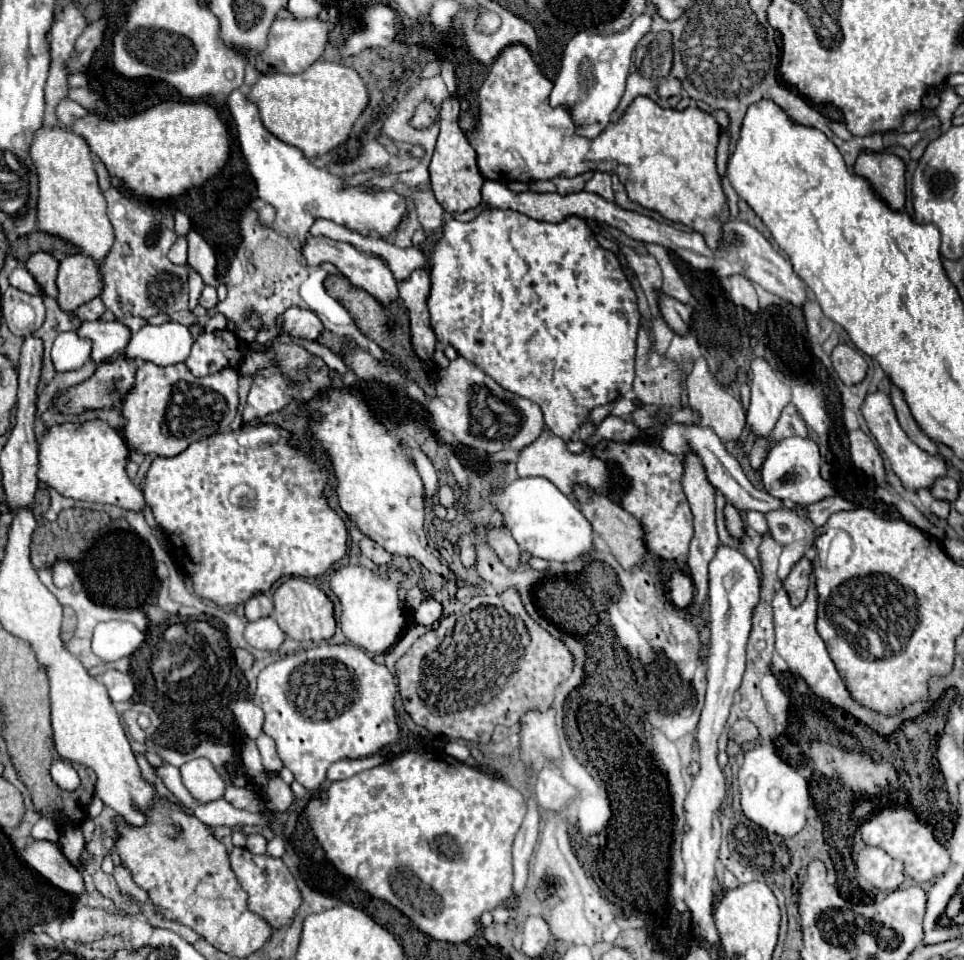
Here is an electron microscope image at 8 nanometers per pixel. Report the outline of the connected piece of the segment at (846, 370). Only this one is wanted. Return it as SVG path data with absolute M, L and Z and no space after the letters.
M844 343L834 347L832 367L846 385L860 383L864 379L866 371L868 371L868 365L866 365L864 357L856 349L852 349L852 347L844 345Z

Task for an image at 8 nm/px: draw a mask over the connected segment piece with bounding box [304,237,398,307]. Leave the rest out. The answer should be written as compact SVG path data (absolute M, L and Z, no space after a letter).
M310 237L306 243L304 243L304 259L310 267L316 267L324 261L330 261L332 265L336 265L342 275L354 285L354 287L360 287L364 291L368 291L376 301L380 301L384 307L388 307L390 303L394 303L398 299L398 281L394 279L392 271L388 269L388 265L380 259L380 257L374 257L374 255L366 255L358 249L354 249L350 243L342 243L342 241L334 241L334 239L328 239L328 237Z

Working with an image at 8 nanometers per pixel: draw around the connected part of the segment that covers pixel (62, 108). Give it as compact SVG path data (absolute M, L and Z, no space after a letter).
M62 99L62 103L58 103L58 107L56 107L58 121L60 121L64 127L72 127L72 123L74 123L76 119L84 117L86 113L88 113L88 111L86 111L80 103L76 103L76 101L72 101L72 99Z

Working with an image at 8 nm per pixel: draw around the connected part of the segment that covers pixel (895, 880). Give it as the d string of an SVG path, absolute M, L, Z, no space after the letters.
M864 847L858 853L856 867L860 877L872 883L876 889L894 891L904 883L904 863L890 857L878 847Z

